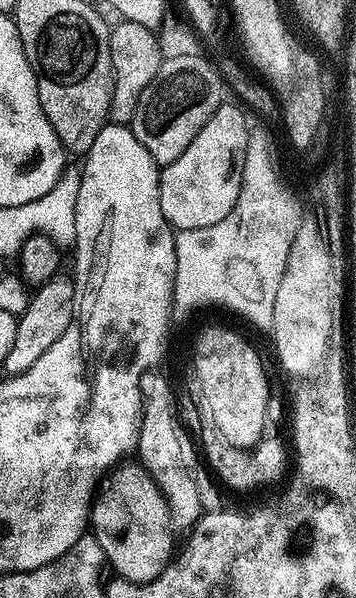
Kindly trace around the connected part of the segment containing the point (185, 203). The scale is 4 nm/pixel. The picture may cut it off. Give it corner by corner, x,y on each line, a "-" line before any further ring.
224,102
213,118
201,126
185,154
160,171
161,214
165,214
172,229
184,232
224,223
237,202
243,188
243,158
249,151
248,113
238,103
232,103

